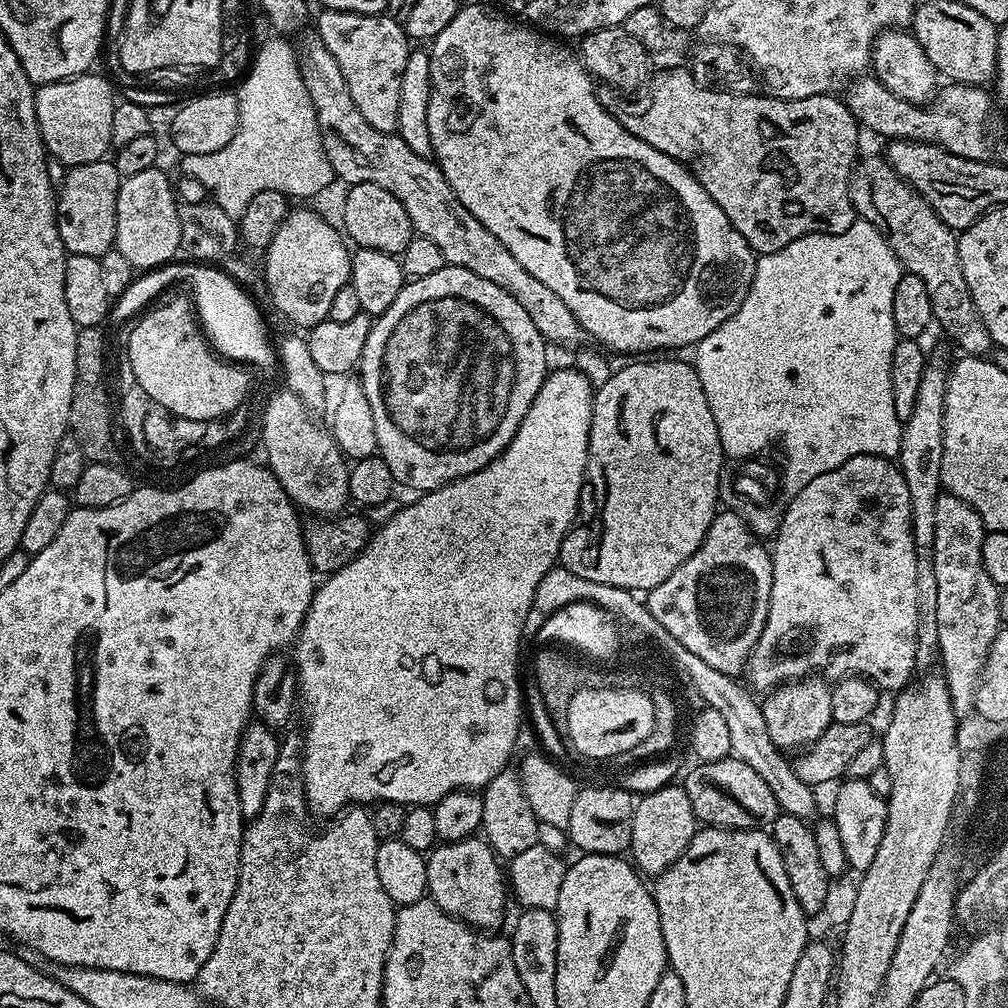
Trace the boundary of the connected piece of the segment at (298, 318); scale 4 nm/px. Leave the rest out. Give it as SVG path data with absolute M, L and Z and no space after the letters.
M293 207L289 211L263 256L262 271L268 285L268 300L300 330L313 328L318 322L327 320L330 301L350 282L352 258L349 245L342 239L337 225L335 228L330 221L323 220L308 208Z

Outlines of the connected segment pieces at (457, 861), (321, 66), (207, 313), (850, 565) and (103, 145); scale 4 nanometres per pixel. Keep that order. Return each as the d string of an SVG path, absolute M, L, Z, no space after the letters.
M469 838L437 843L426 856L428 862L427 895L442 911L477 930L496 930L504 920L506 876L487 840Z
M309 34L305 38L304 52L302 48L299 61L300 73L304 79L306 90L310 94L310 102L314 102L316 121L320 127L320 141L332 167L333 177L337 181L345 180L345 185L348 186L373 184L374 186L382 186L382 190L390 190L390 194L394 194L394 198L398 198L398 202L402 202L402 206L406 206L406 214L410 218L413 229L419 235L430 238L430 242L438 242L445 261L451 267L470 270L474 274L478 274L478 278L486 278L486 282L494 282L494 286L506 290L506 294L510 294L514 298L514 302L518 302L518 306L522 306L522 310L526 310L526 314L530 314L530 322L534 322L534 326L538 326L545 341L551 342L553 345L575 346L574 344L579 342L580 336L582 337L582 329L574 318L574 314L570 314L566 302L562 302L562 298L558 298L558 294L554 294L554 290L550 290L550 286L542 286L542 282L538 282L538 278L534 278L534 274L530 274L530 270L526 270L526 266L522 266L518 262L518 258L514 258L514 254L510 254L510 250L506 250L506 246L502 246L502 242L498 242L498 238L494 234L490 234L490 230L486 230L486 226L482 226L482 222L478 222L478 218L474 218L474 214L470 214L470 210L466 210L466 206L462 206L462 202L458 202L458 198L446 182L439 164L427 156L414 154L414 150L410 150L410 146L406 146L406 142L402 142L400 136L382 130L374 130L374 126L370 126L370 122L366 122L366 118L362 118L362 110L358 110L358 106L354 106L354 98L350 98L350 86L346 86L346 78L342 78L342 69L338 67L334 54L330 54L330 50L326 50L326 46L320 41L319 36Z
M172 262L161 265L159 268L137 277L111 305L109 321L116 324L128 319L128 321L131 321L152 301L155 301L158 298L156 296L162 290L176 282L184 281L188 276L193 292L191 295L197 319L213 349L221 357L238 364L250 364L256 368L275 369L278 364L278 352L268 340L264 320L257 308L259 305L255 302L255 299L219 267L192 262L180 263Z
M859 456L858 458L850 458L850 462L842 462L842 466L838 466L834 470L830 470L826 474L818 474L818 478L814 478L814 482L810 482L806 486L802 486L802 490L797 496L791 497L787 501L788 509L784 512L784 517L781 515L778 520L778 527L774 533L776 545L771 545L770 555L772 557L772 585L770 586L770 610L766 618L766 626L762 630L762 634L758 638L758 642L754 646L754 650L748 655L748 666L746 669L747 683L751 685L757 693L764 694L773 688L779 688L782 684L789 684L791 680L802 680L805 678L812 678L819 674L821 677L827 678L829 681L835 682L844 679L846 676L862 676L865 680L869 680L875 684L877 689L883 690L885 693L891 694L899 693L901 690L908 687L910 681L913 679L912 670L916 665L916 643L918 642L918 605L917 605L917 563L915 562L915 546L914 534L911 528L911 502L910 493L907 490L906 478L899 467L891 459L883 456Z
M92 75L71 76L69 80L50 82L36 88L36 117L47 155L58 158L58 162L62 162L68 168L77 168L83 164L103 160L113 147L110 125L114 118L118 96L112 93L112 84L106 77Z

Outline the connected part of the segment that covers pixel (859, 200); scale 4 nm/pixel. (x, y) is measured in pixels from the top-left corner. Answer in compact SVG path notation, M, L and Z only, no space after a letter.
M883 155L868 156L865 160L863 157L852 169L850 198L856 208L857 217L870 222L884 235L886 242L894 250L901 269L922 278L922 282L926 282L926 290L930 294L932 303L933 321L944 327L945 334L961 348L959 350L961 353L969 356L987 357L993 351L994 345L986 326L980 321L980 315L974 306L974 298L970 294L970 286L966 286L966 278L962 274L962 266L958 258L957 233L948 228L946 222L942 222L942 218L938 218L938 214L934 214L934 210L926 202L926 198L918 195L916 189L888 165L888 161Z

